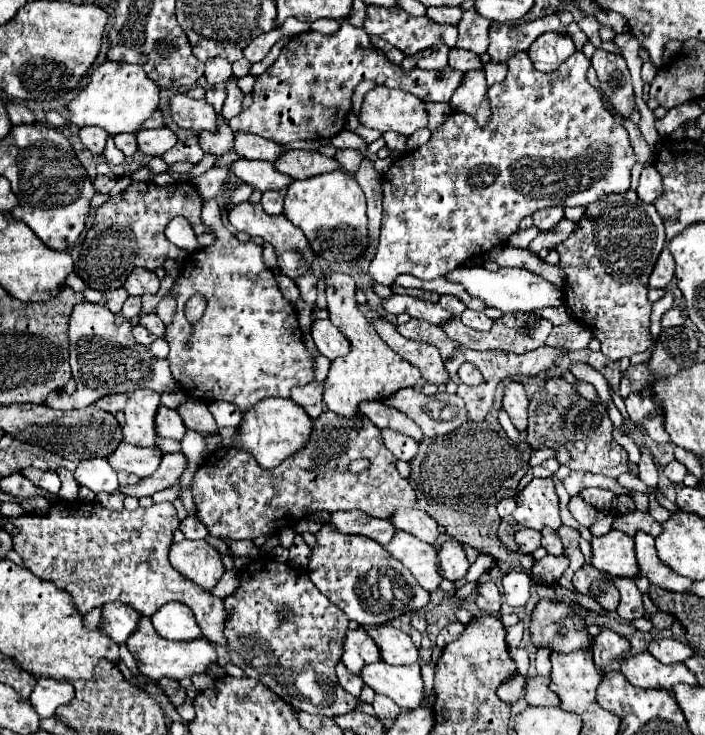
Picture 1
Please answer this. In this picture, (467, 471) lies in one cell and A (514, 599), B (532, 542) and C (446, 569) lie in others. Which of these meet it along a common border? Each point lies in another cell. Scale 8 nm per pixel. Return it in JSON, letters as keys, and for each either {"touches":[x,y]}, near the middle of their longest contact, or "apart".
{"A":{"touches":[523,570]},"B":{"touches":[524,553]},"C":{"touches":[456,540]}}

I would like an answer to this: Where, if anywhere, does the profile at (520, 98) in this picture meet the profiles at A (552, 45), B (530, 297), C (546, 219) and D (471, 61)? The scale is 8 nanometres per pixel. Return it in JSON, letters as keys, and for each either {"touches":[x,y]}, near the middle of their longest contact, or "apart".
{"A":{"touches":[547,72]},"B":{"touches":[454,268]},"C":{"touches":[547,207]},"D":"apart"}

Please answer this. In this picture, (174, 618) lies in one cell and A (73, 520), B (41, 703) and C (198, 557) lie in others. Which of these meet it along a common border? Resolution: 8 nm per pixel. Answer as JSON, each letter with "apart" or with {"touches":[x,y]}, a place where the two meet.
{"A":{"touches":[186,606]},"B":"apart","C":"apart"}

